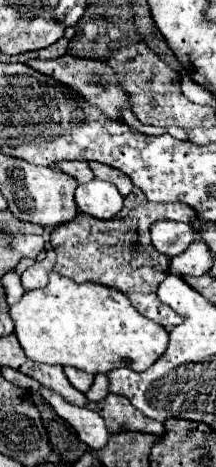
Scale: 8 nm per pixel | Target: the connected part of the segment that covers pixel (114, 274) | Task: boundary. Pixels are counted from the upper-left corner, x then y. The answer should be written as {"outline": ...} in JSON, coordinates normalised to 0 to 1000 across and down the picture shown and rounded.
{"outline":[[[685,430],[583,456],[583,465],[528,465],[500,473],[463,473],[389,456],[361,456],[352,469],[333,469],[306,482],[269,482],[231,499],[241,533],[269,546],[250,580],[352,606],[417,602],[417,606],[463,606],[491,615],[556,619],[602,640],[602,649],[639,662],[639,670],[787,704],[843,692],[843,679],[824,679],[778,653],[741,649],[722,636],[722,619],[759,597],[759,580],[778,589],[778,567],[787,567],[787,550],[713,537],[694,520],[694,482],[731,469],[898,478],[907,456],[861,435],[704,439]]]}

